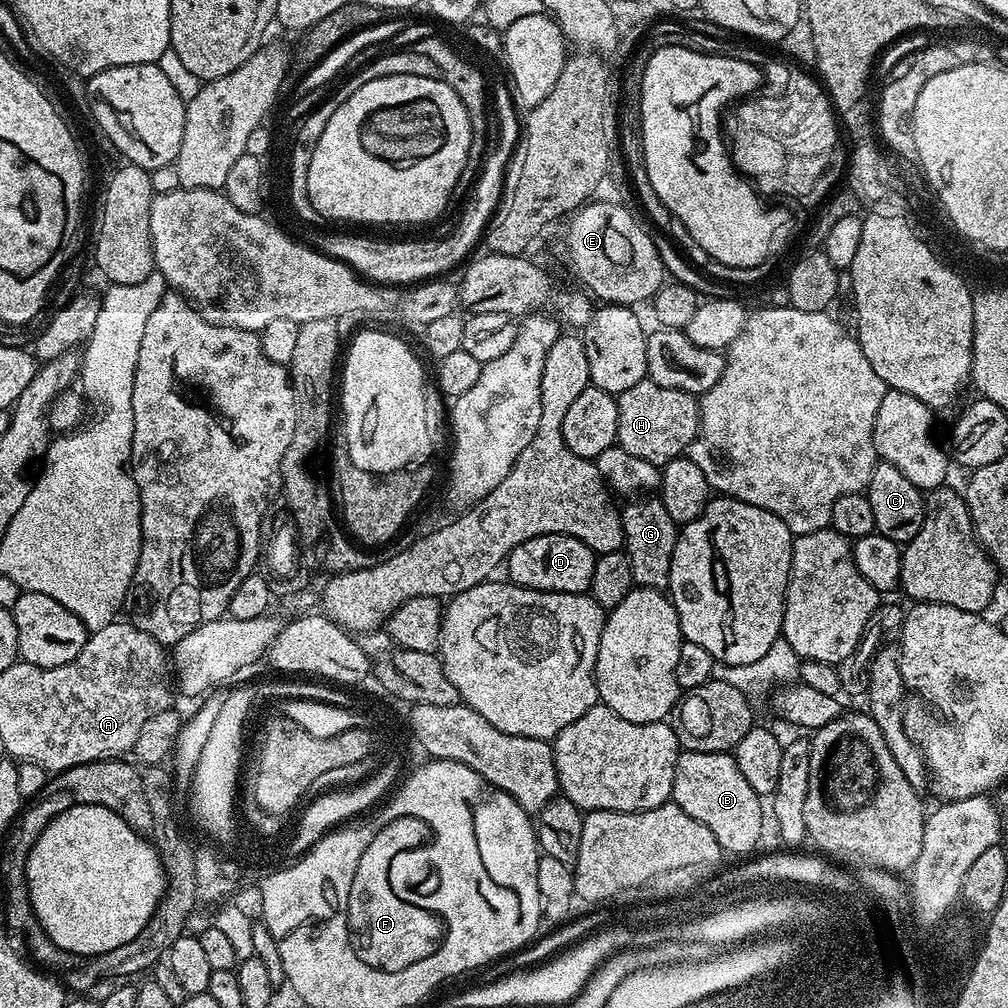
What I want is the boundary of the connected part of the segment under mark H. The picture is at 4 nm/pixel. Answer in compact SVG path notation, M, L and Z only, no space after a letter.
M645 379L638 386L630 386L630 390L616 396L618 402L618 430L616 444L626 454L634 454L634 458L646 458L646 462L663 466L679 456L685 455L696 432L700 429L700 405L697 397L686 390L672 390L670 386L658 386L658 382Z

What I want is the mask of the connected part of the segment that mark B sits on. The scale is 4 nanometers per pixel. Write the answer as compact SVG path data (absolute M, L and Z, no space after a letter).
M681 751L674 772L671 803L686 810L690 818L698 818L698 822L710 826L710 834L718 838L725 853L733 852L736 858L744 858L756 852L755 842L761 833L765 805L762 797L750 790L746 778L742 778L742 770L738 770L735 755L726 752Z

